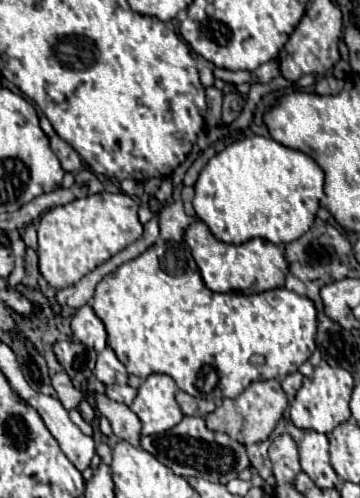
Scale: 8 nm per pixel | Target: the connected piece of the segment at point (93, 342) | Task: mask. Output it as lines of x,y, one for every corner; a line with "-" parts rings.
82,306
74,318
72,318
72,332
74,338
80,340
86,348
94,348
96,352
102,352
106,348
106,330
102,320
94,314
90,306

